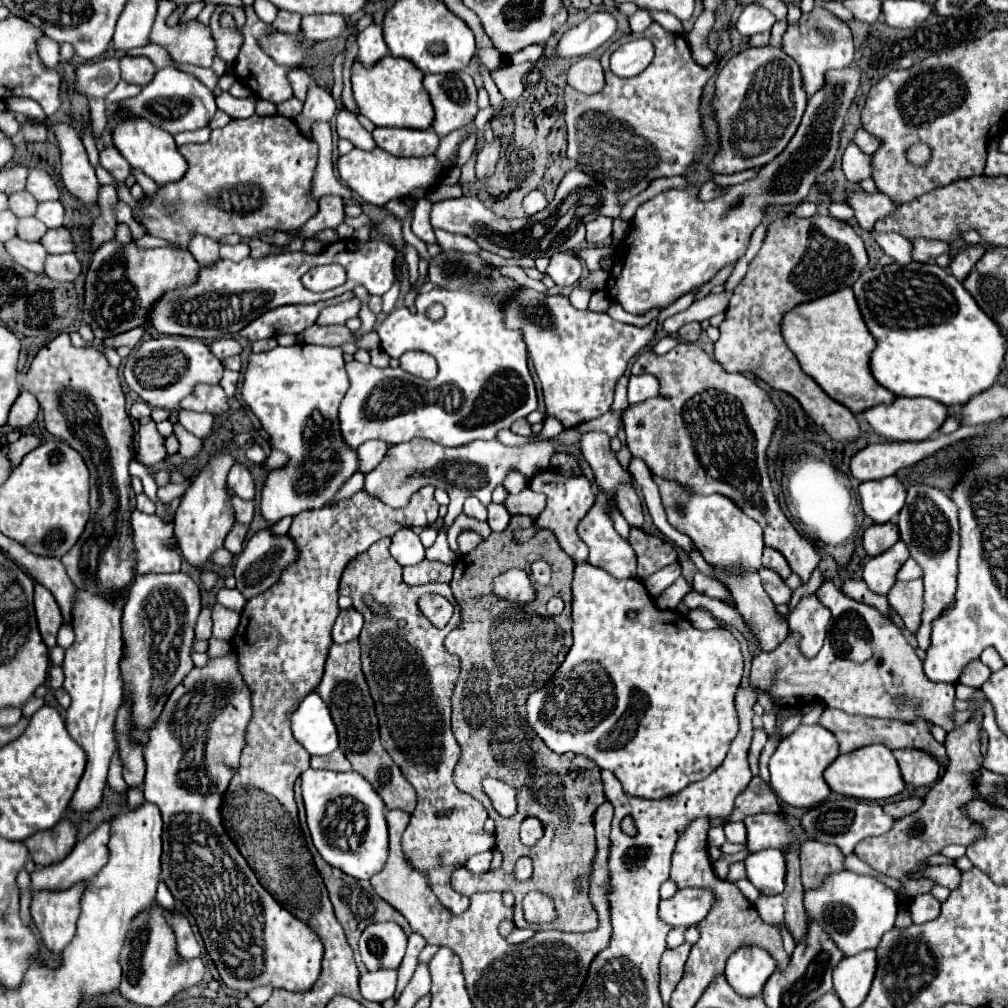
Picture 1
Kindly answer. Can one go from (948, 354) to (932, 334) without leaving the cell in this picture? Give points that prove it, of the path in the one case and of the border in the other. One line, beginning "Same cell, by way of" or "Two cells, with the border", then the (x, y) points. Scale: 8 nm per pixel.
Same cell, by way of (942, 345)

